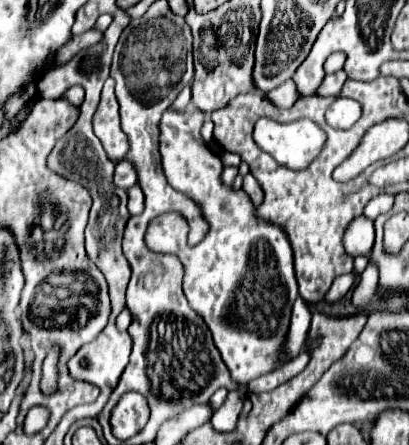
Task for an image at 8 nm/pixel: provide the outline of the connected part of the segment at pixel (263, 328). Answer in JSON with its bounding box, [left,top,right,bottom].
[159,111,297,383]

